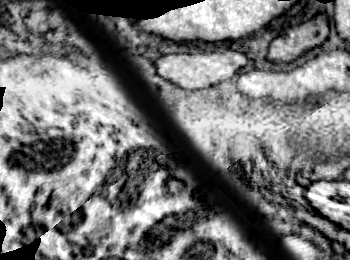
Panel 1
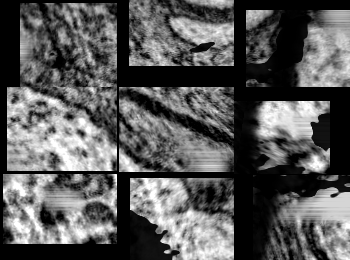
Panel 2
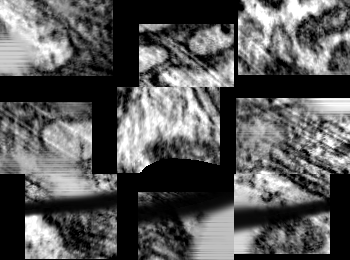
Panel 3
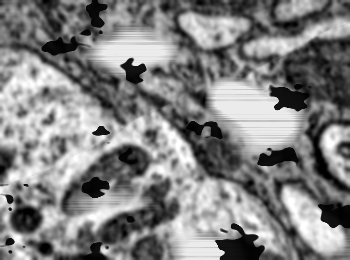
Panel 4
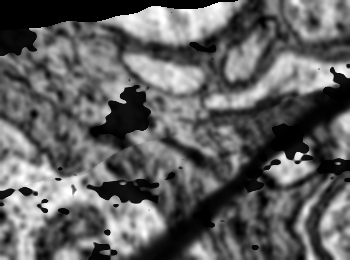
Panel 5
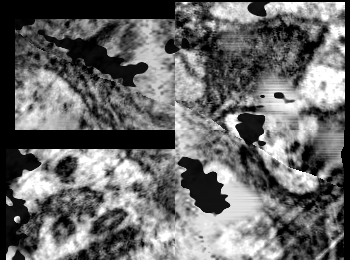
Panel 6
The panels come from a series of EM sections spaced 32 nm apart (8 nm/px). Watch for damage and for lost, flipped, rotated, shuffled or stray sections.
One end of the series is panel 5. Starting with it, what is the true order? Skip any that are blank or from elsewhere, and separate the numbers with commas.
5, 2, 1, 4, 3, 6

